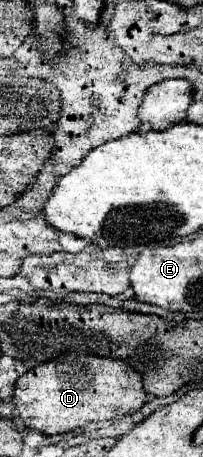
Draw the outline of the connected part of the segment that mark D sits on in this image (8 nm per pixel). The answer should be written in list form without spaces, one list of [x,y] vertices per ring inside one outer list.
[[[62,354],[56,360],[38,364],[16,380],[16,406],[22,422],[28,428],[44,434],[62,434],[82,428],[90,422],[112,420],[116,416],[138,412],[148,394],[142,386],[142,376],[120,360],[82,354]]]

